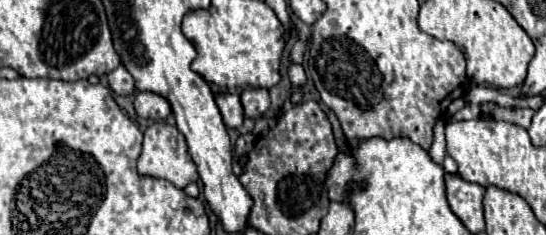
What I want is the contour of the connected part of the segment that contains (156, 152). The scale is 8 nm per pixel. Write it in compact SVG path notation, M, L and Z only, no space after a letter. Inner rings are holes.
M165 121L151 123L147 127L145 139L143 139L143 151L141 151L141 157L137 161L137 169L139 169L141 175L167 179L167 181L171 181L179 189L185 189L191 181L199 179L197 165L193 163L193 159L191 159L191 155L187 151L187 141L185 141L183 133L175 125L169 125Z

